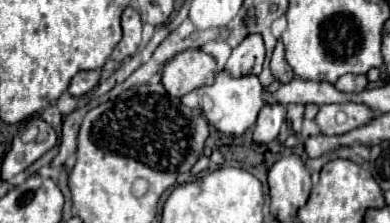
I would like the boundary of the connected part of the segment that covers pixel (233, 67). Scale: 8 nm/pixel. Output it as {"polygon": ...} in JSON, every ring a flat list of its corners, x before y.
{"polygon":[[248,34,234,50,226,62,226,70,232,76,246,76,246,74,260,74,262,64,266,58,264,40,260,34]]}

